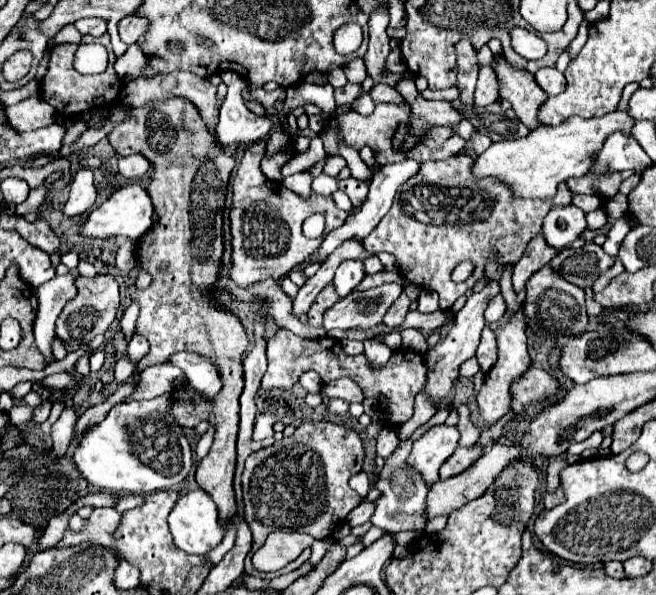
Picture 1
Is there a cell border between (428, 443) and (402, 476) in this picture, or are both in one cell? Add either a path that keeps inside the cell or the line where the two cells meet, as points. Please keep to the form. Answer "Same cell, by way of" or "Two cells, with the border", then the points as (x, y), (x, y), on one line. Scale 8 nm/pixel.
Two cells, with the border (412, 442), (412, 448), (405, 460), (405, 464), (416, 473), (419, 473), (422, 481), (429, 487)

